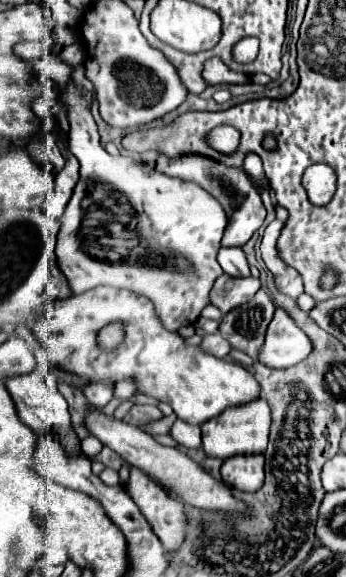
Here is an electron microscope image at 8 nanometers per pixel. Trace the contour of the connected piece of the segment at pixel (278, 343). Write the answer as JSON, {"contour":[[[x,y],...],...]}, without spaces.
{"contour":[[[277,307],[265,333],[261,351],[257,351],[257,361],[273,369],[285,369],[303,361],[309,353],[311,341],[307,335],[281,307]]]}

